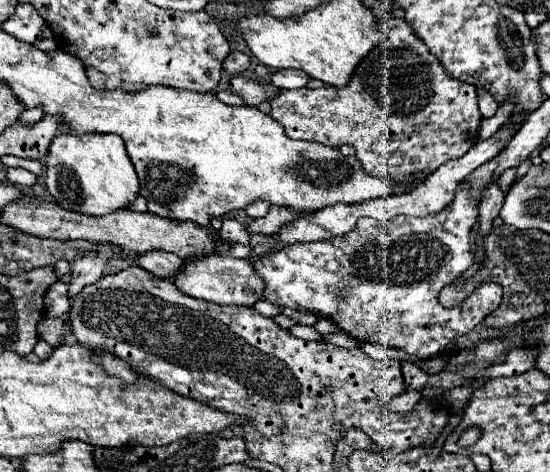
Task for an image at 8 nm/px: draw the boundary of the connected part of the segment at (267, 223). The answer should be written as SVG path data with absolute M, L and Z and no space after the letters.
M271 208L271 212L263 218L257 218L257 220L251 220L249 224L245 224L245 228L251 230L251 234L273 234L273 232L279 232L279 228L295 218L299 218L301 214L293 214L289 212L289 208Z

